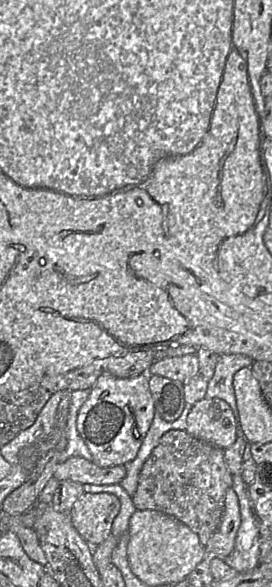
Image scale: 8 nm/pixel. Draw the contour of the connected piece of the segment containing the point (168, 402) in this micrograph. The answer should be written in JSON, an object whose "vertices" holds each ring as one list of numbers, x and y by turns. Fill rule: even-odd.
{"vertices":[[151,375,149,389,154,400,155,413,162,419,173,422,182,415,186,406,184,383]]}

